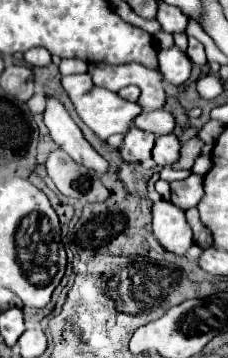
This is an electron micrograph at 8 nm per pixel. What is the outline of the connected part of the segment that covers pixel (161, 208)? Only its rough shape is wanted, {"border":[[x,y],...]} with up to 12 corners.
{"border":[[153,204],[153,234],[167,252],[185,256],[193,234],[185,212]]}

